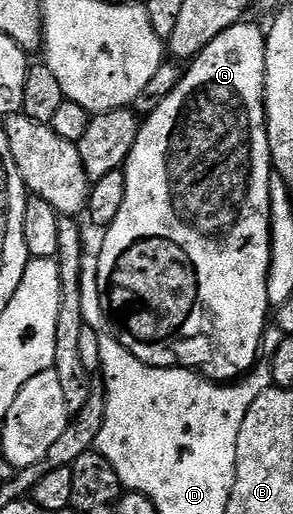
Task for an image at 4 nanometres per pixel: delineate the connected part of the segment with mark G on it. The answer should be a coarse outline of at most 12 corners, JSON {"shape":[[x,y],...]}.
{"shape":[[266,36],[143,117],[97,258],[155,368],[256,364],[271,266]]}

